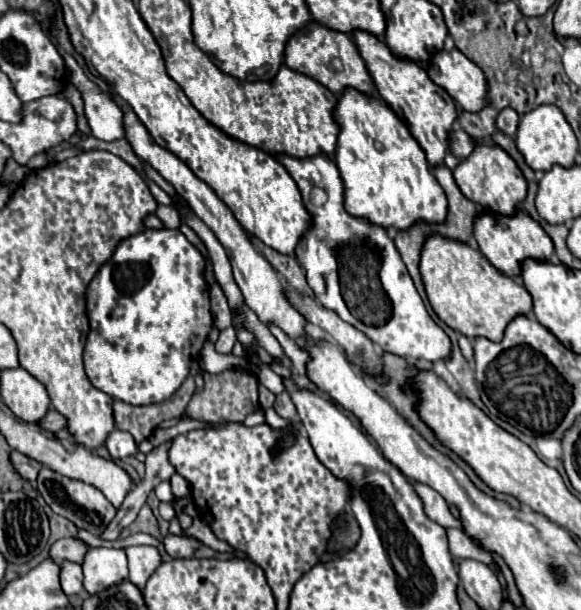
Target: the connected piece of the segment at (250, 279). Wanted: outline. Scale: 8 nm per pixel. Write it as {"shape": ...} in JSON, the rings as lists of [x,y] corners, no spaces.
{"shape":[[[116,99],[116,101],[120,103],[120,109],[124,113],[124,133],[126,133],[126,141],[132,145],[134,153],[140,159],[148,161],[170,185],[174,185],[174,189],[180,193],[180,197],[214,231],[216,239],[226,249],[226,253],[230,257],[230,263],[232,263],[232,269],[234,269],[234,279],[238,281],[238,287],[242,289],[246,305],[250,305],[250,309],[254,309],[254,313],[258,313],[258,317],[262,317],[262,321],[266,321],[266,325],[276,323],[292,339],[304,337],[306,335],[304,333],[306,319],[286,301],[284,283],[280,283],[280,279],[278,279],[276,271],[272,269],[272,265],[254,251],[246,231],[238,225],[238,221],[234,221],[234,215],[230,213],[230,209],[226,209],[226,205],[218,199],[218,195],[204,181],[200,181],[184,161],[178,161],[178,157],[174,157],[174,153],[170,153],[168,149],[162,149],[160,145],[154,143],[154,139],[150,137],[148,129],[140,123],[140,119],[136,117],[136,113],[132,111],[132,107],[128,103],[122,103],[120,99]]]}

